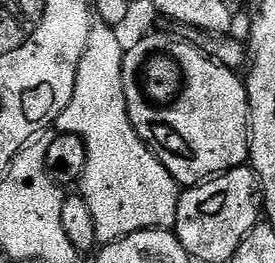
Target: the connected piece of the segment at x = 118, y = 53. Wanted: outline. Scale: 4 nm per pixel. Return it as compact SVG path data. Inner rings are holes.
M94 23L89 28L87 47L83 51L83 59L79 59L79 71L75 75L75 91L71 95L71 103L67 103L67 107L55 122L57 133L77 133L85 141L87 167L79 182L79 193L85 198L91 211L95 235L101 245L121 241L135 231L172 230L177 223L179 199L183 192L182 186L169 174L167 167L163 167L163 163L131 123L127 111L127 95L123 91L123 59L126 46L121 45L121 37L117 33L120 32L112 25Z

